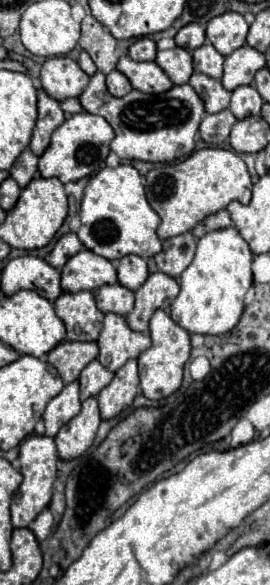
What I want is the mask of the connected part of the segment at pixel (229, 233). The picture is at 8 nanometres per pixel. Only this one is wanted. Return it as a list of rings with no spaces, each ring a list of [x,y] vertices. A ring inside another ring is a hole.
[[[234,226],[208,232],[198,240],[192,264],[180,274],[180,294],[170,306],[170,316],[184,330],[188,330],[188,334],[226,334],[238,324],[244,312],[244,296],[252,284],[252,252],[248,248],[248,242],[240,236],[240,232],[236,232]]]

